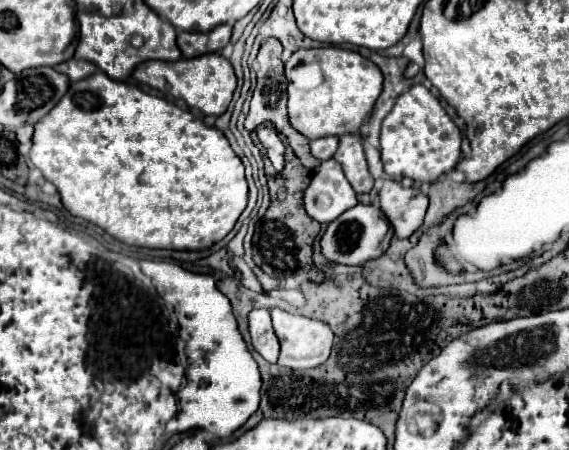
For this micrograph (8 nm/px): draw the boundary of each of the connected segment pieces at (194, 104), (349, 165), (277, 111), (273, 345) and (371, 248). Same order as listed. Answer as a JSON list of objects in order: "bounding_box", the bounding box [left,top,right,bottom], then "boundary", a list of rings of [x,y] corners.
[{"bounding_box":[133,52,237,116],"boundary":[[[219,52],[203,54],[197,58],[189,58],[189,60],[181,58],[177,62],[163,62],[163,60],[141,62],[133,70],[133,78],[155,90],[161,90],[163,94],[171,94],[173,98],[185,100],[189,108],[197,108],[207,116],[209,114],[221,116],[227,110],[231,96],[235,92],[235,86],[237,86],[237,76],[235,76],[231,62]]]},{"bounding_box":[333,136,373,194],"boundary":[[[341,136],[339,148],[333,158],[341,164],[349,184],[357,194],[365,194],[373,188],[373,176],[369,174],[359,136]]]},{"bounding_box":[245,38,321,170],"boundary":[[[269,38],[269,40],[265,40],[261,44],[259,54],[257,54],[257,86],[253,90],[251,110],[249,110],[247,118],[245,118],[245,128],[255,130],[257,126],[261,126],[265,122],[271,122],[273,128],[287,138],[289,146],[293,148],[293,152],[301,160],[301,164],[307,170],[315,170],[321,162],[317,162],[317,158],[313,158],[309,154],[309,140],[303,134],[297,134],[289,126],[289,120],[287,120],[287,82],[285,82],[285,76],[283,76],[283,62],[279,60],[279,56],[281,56],[281,42],[277,42],[275,38]]]},{"bounding_box":[249,310,279,362],"boundary":[[[251,310],[249,312],[249,332],[255,350],[267,360],[277,362],[279,356],[279,340],[271,326],[269,310]]]},{"bounding_box":[321,204,391,266],"boundary":[[[357,204],[357,206],[349,208],[347,212],[343,212],[341,216],[337,216],[337,220],[327,224],[325,234],[321,238],[321,254],[331,264],[363,266],[365,262],[375,260],[381,254],[385,254],[385,250],[389,248],[389,240],[387,240],[389,232],[391,232],[391,224],[379,208],[367,206],[367,204]]]}]

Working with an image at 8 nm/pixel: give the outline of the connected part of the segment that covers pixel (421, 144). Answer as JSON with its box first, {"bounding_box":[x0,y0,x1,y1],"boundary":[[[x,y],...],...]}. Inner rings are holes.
{"bounding_box":[381,84,461,182],"boundary":[[[421,84],[411,86],[409,92],[401,94],[395,102],[395,106],[391,108],[391,112],[385,116],[383,124],[381,124],[381,162],[383,162],[383,170],[391,176],[399,176],[399,178],[411,178],[411,180],[419,180],[419,182],[435,182],[439,176],[443,176],[445,172],[453,170],[461,158],[461,134],[459,128],[453,124],[453,120],[447,116],[447,112],[443,110],[443,106],[439,104],[439,100]]]}

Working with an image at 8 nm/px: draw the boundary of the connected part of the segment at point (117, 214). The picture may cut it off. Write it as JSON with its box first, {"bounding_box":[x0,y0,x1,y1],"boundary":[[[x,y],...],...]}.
{"bounding_box":[29,72,247,250],"boundary":[[[97,72],[85,80],[73,82],[67,90],[67,94],[57,102],[57,106],[45,114],[45,118],[41,118],[35,124],[35,134],[33,134],[33,148],[29,154],[31,162],[35,168],[41,170],[41,174],[45,176],[45,180],[49,180],[51,184],[57,186],[63,206],[73,214],[79,216],[99,228],[103,228],[107,234],[111,234],[113,238],[125,242],[125,244],[133,244],[133,246],[145,246],[145,248],[169,248],[169,250],[203,250],[213,246],[215,242],[219,242],[221,238],[225,238],[239,214],[245,210],[247,206],[247,182],[245,182],[245,168],[241,164],[241,160],[235,156],[235,152],[231,150],[227,138],[223,136],[221,130],[205,126],[203,120],[199,120],[197,116],[193,116],[189,110],[181,110],[179,106],[145,94],[139,86],[135,84],[125,84],[119,80],[111,80],[105,72]]]}

